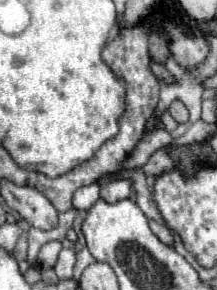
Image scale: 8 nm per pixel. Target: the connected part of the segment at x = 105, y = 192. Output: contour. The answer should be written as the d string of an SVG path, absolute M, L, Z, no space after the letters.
M122 177L122 179L110 181L108 185L102 185L102 187L100 187L100 197L102 197L104 201L108 201L108 203L116 203L116 201L120 201L120 199L124 199L124 197L130 197L132 191L134 191L132 179Z

